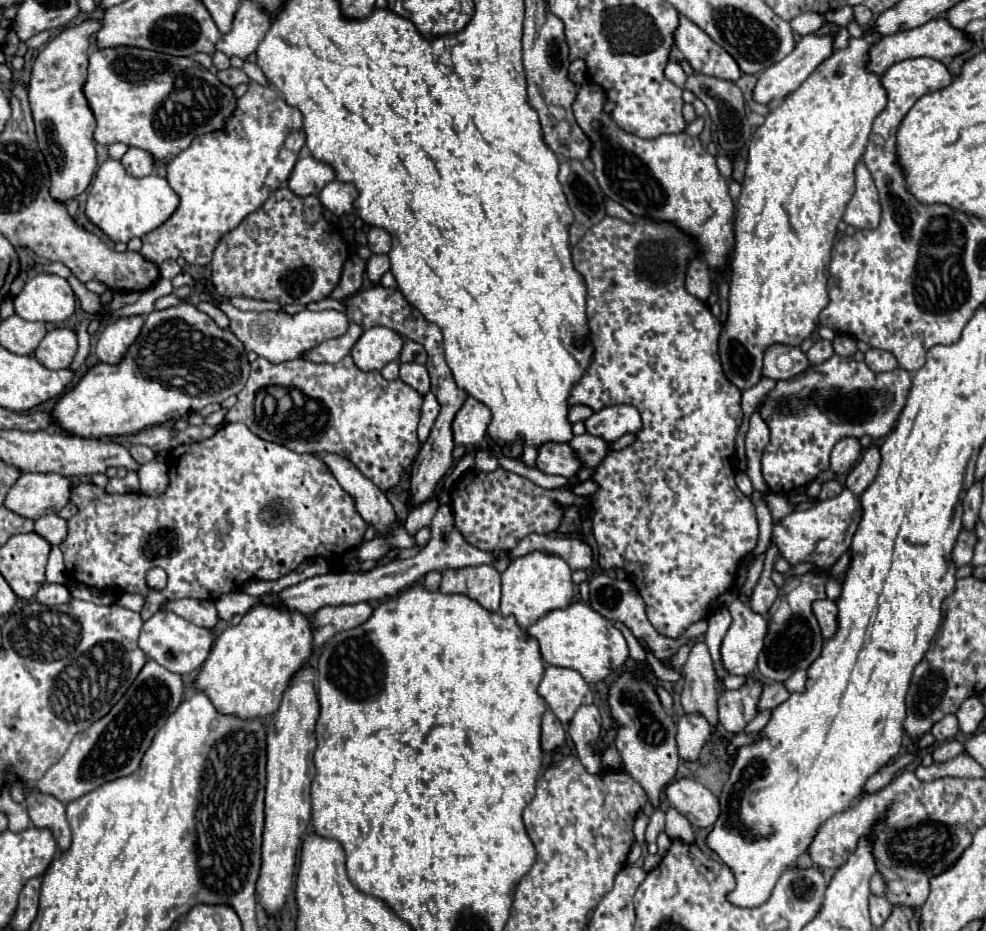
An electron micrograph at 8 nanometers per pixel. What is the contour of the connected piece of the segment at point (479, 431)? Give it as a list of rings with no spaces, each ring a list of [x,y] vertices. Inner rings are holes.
[[[468,398],[462,406],[462,410],[456,414],[452,430],[454,430],[454,442],[464,446],[478,444],[488,430],[488,424],[492,422],[492,412],[488,406],[484,406],[476,398]]]

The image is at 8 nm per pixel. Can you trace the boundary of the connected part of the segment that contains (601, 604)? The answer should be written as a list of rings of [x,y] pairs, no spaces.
[[[596,574],[596,576],[590,580],[590,606],[592,606],[598,614],[602,614],[604,618],[608,618],[608,620],[612,620],[612,622],[622,622],[622,624],[626,624],[626,626],[632,630],[632,634],[634,634],[636,638],[644,638],[658,660],[664,660],[664,658],[672,656],[682,644],[686,644],[686,642],[694,640],[696,636],[704,634],[706,628],[708,628],[706,620],[700,620],[700,622],[692,624],[678,640],[664,638],[664,636],[658,634],[658,632],[652,628],[652,624],[648,622],[646,612],[644,612],[644,600],[640,598],[636,586],[634,586],[630,580],[616,580],[616,578],[608,576],[608,574]]]

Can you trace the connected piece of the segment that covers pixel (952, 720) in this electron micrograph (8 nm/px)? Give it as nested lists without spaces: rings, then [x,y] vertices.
[[[948,714],[944,720],[936,722],[936,726],[932,726],[930,734],[938,740],[938,742],[946,742],[950,738],[954,738],[958,732],[958,720],[954,714]]]

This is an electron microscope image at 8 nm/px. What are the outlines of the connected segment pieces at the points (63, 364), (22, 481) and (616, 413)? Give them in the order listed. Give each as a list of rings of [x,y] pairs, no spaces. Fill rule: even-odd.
[[[56,328],[44,336],[34,356],[44,368],[62,370],[70,366],[76,354],[76,348],[78,348],[76,334],[70,328]]]
[[[22,474],[8,490],[4,506],[22,518],[38,520],[68,504],[70,486],[70,478],[60,474]]]
[[[608,406],[590,418],[584,420],[586,432],[598,438],[604,438],[606,442],[614,442],[624,434],[634,434],[640,430],[640,414],[634,406]]]

